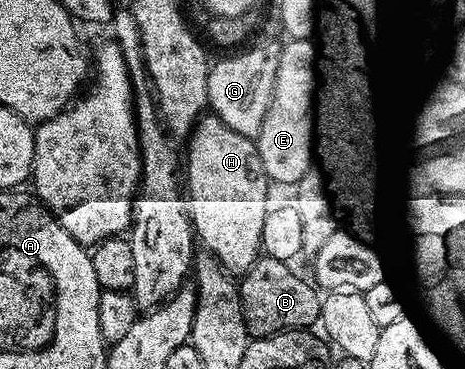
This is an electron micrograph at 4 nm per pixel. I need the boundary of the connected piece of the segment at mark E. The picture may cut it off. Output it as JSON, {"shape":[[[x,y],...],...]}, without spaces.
{"shape":[[[286,38],[283,43],[278,55],[274,54],[272,58],[273,82],[254,147],[258,150],[262,172],[267,179],[290,188],[312,168],[310,157],[316,154],[316,48],[314,50],[310,38]]]}

